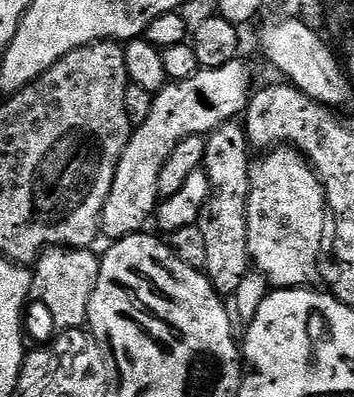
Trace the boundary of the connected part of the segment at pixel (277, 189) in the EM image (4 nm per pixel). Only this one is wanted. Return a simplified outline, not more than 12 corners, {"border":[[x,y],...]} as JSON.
{"border":[[286,149],[250,169],[250,257],[271,288],[318,275],[326,190]]}

